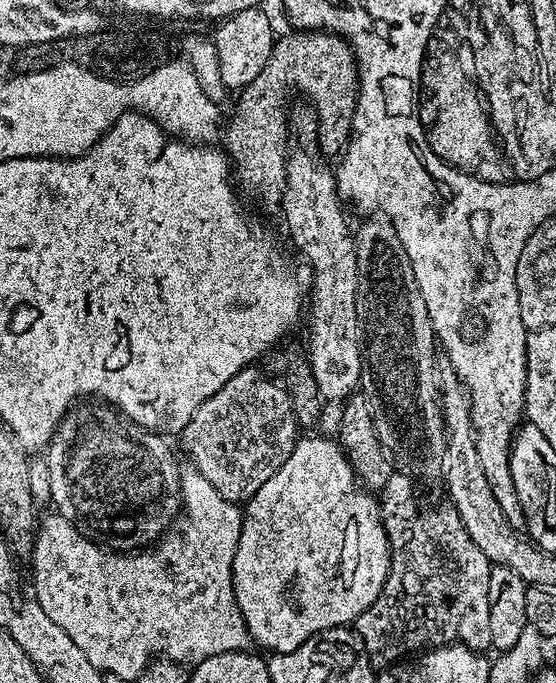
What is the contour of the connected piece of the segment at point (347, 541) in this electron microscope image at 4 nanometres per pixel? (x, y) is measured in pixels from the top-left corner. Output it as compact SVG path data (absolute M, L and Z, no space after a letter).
M313 434L305 438L297 439L293 452L286 462L272 478L263 483L262 488L254 494L242 508L240 522L240 537L238 546L234 550L234 562L232 563L232 581L234 582L234 598L242 610L242 618L248 627L248 633L253 641L264 648L269 648L269 653L289 652L298 650L302 642L306 642L314 634L331 628L342 628L351 625L363 614L378 598L382 586L388 577L388 569L392 566L392 549L388 547L388 535L384 529L384 523L380 517L380 506L377 497L369 489L358 483L356 471L348 460L348 455L340 447L335 439L319 434Z

